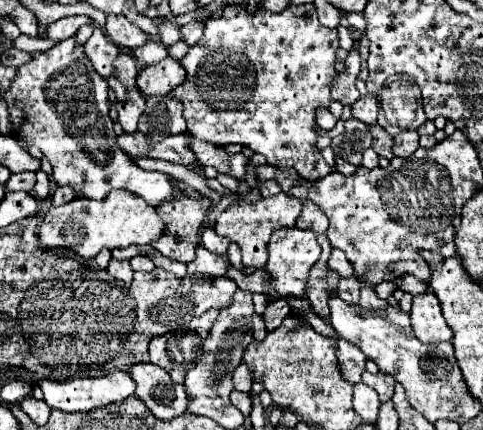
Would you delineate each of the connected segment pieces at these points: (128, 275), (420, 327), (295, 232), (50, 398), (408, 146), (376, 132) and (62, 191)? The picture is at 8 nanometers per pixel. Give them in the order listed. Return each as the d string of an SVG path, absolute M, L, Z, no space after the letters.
M112 259L106 271L108 271L114 279L120 279L120 281L132 281L132 277L134 277L134 271L132 271L132 267L130 267L128 261L114 261L114 259Z
M434 293L414 295L410 317L412 317L414 335L422 343L438 343L438 341L452 339L452 331L448 329L444 317L442 317L442 309L440 309L438 297Z
M282 227L272 233L268 241L268 253L270 253L270 259L264 269L272 277L272 287L266 295L276 297L276 299L278 297L304 297L306 275L314 267L314 263L320 259L320 253L322 253L314 231L306 231L298 227Z
M114 371L110 375L104 377L86 377L86 379L72 379L72 381L38 381L42 393L44 393L44 401L48 407L52 409L60 409L60 411L90 411L96 407L104 407L110 403L120 403L126 397L130 397L136 389L134 379L124 373L124 371Z
M406 129L406 131L400 131L396 137L394 137L394 155L396 157L408 157L412 155L420 145L418 145L418 131L416 129Z
M376 123L376 125L368 125L368 131L372 133L374 137L374 143L372 143L372 149L380 155L380 157L386 157L386 159L392 159L392 137Z
M58 187L52 193L52 205L58 207L58 205L64 205L64 203L70 203L74 197L76 197L76 193L70 187Z

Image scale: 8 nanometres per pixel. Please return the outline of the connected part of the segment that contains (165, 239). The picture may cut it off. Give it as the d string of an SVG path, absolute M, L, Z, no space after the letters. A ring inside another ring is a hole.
M174 195L170 203L160 203L156 207L158 215L166 223L166 231L158 241L150 243L164 257L190 263L194 259L194 249L198 247L198 229L208 221L208 209L212 199L190 199L188 195Z

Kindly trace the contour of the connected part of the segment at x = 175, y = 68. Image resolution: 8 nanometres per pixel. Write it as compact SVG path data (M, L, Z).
M166 57L146 69L140 69L136 85L144 95L164 95L186 81L186 71L174 57Z

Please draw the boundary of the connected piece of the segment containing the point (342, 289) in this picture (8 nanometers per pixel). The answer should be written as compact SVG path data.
M356 277L340 279L340 283L338 283L338 295L346 303L358 303L358 295L360 295L360 283L358 283L358 279Z

